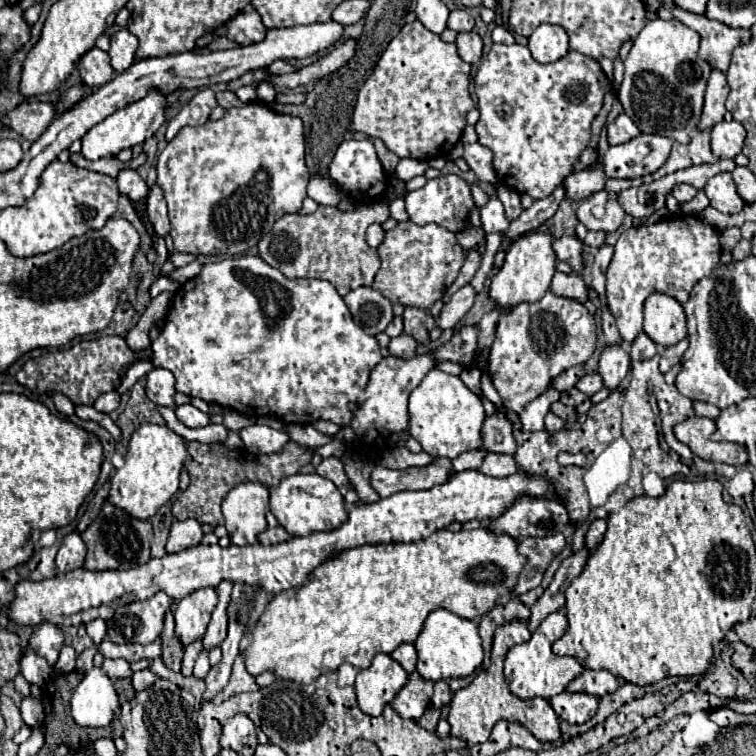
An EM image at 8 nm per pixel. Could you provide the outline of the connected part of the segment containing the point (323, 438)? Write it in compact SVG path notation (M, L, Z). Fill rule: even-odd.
M287 425L287 429L289 429L289 435L293 441L297 441L299 445L309 447L309 449L321 447L333 439L331 435L325 435L317 429L313 429L311 425Z

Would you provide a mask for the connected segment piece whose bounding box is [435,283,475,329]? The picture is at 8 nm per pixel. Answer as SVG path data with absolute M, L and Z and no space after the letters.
M467 283L463 285L453 297L451 301L443 307L441 311L441 317L435 321L437 327L455 327L459 323L459 319L473 307L473 301L475 301L475 289Z

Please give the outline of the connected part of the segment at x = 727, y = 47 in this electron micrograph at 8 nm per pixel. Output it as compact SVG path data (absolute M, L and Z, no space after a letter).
M666 4L664 7L671 11L681 23L695 29L701 35L699 57L703 57L713 69L719 69L721 73L727 73L733 49L751 39L749 29L731 29L719 21L711 21L697 13L687 13L685 9L679 9L674 5L670 7Z

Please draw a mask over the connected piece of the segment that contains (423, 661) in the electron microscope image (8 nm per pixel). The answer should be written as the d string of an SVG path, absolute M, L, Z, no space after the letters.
M435 609L427 615L423 629L413 645L417 649L417 673L429 681L469 677L483 663L483 647L477 633L477 623L463 619L447 609Z

